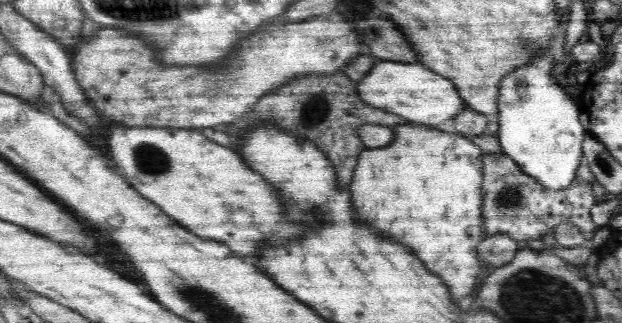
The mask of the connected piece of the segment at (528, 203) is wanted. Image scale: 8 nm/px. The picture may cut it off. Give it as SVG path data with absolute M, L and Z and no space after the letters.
M484 152L482 155L482 180L481 180L481 217L484 220L484 229L487 235L508 234L516 241L528 239L542 239L544 235L552 234L559 223L570 222L585 235L587 239L594 237L600 228L590 218L590 208L596 204L592 196L592 187L586 180L574 177L572 183L560 191L550 191L531 175L520 171L519 164L503 152Z

